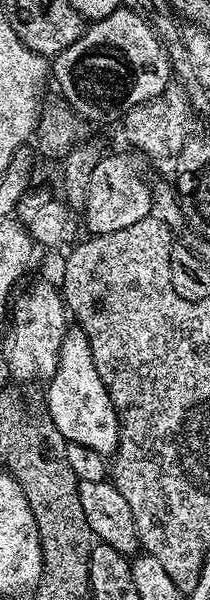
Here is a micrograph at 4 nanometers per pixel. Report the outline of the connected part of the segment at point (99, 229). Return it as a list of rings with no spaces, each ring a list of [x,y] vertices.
[[[123,152],[116,156],[103,154],[90,175],[87,204],[81,209],[86,231],[92,236],[113,234],[113,230],[125,230],[125,226],[141,222],[141,218],[152,215],[152,212],[153,188],[150,183],[147,185],[143,181],[143,172],[138,162]]]

